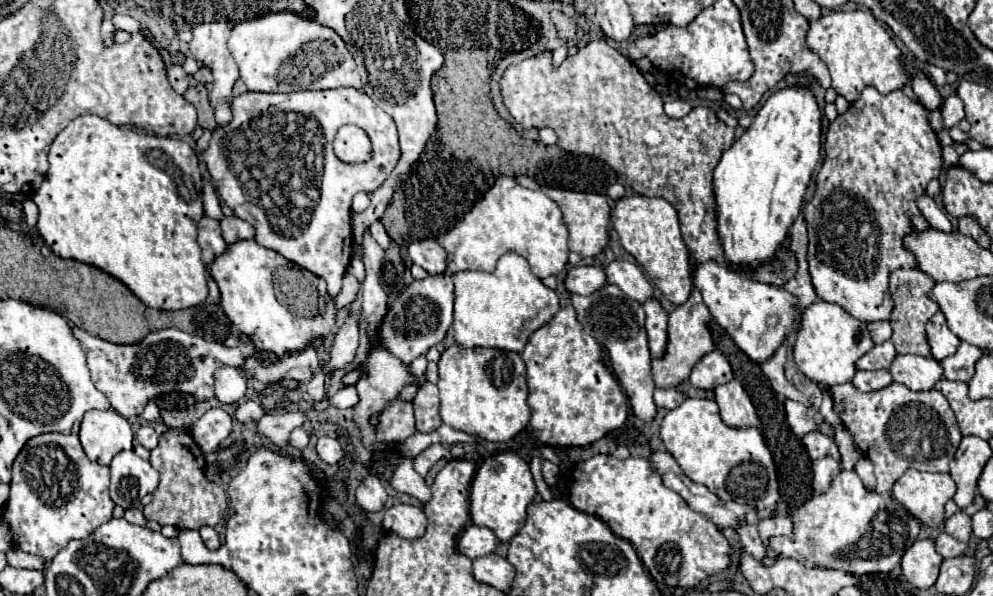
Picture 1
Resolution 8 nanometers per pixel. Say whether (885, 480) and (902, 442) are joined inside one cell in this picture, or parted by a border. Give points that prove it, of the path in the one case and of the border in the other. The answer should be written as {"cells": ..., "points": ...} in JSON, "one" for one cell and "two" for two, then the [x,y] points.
{"cells":"one","points":[[898,463]]}

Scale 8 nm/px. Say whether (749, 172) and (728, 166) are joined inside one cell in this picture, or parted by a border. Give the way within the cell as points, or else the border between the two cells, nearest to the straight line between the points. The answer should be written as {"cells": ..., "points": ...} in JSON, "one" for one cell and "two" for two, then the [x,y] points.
{"cells":"one","points":[[738,172]]}

